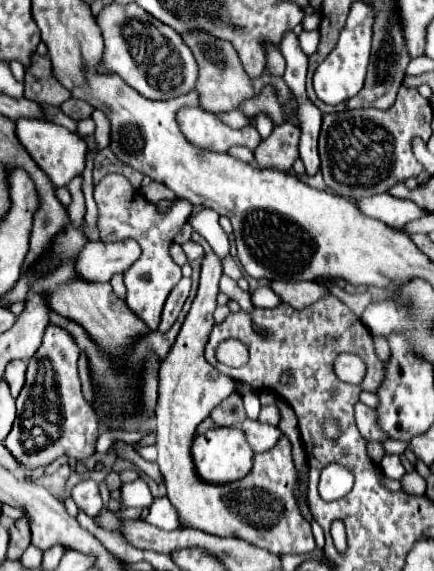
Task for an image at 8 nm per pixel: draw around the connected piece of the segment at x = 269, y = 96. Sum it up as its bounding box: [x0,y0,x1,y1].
[238,84,284,126]

